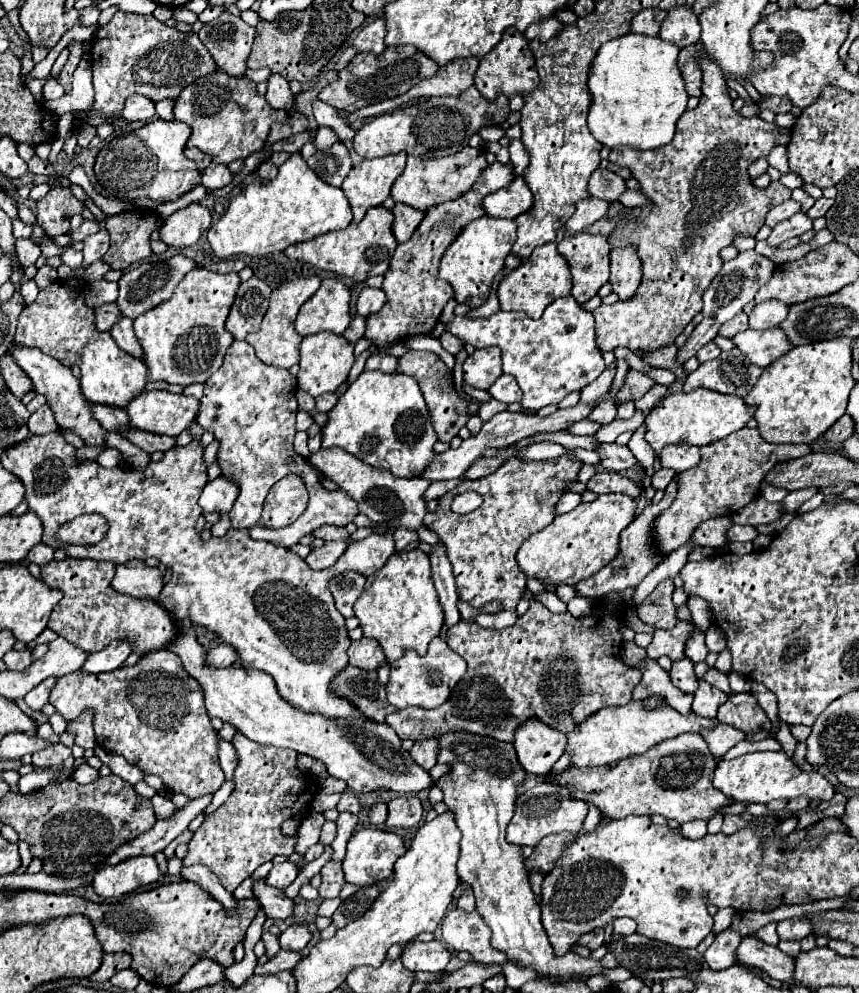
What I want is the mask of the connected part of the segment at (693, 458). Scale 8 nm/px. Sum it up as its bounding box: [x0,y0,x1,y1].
[657,443,699,471]

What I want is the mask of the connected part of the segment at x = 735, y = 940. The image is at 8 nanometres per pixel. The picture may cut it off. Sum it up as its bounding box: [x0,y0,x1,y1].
[705,929,743,971]

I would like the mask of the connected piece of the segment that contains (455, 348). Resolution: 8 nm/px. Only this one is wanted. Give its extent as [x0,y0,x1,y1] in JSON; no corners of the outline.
[439,331,465,355]

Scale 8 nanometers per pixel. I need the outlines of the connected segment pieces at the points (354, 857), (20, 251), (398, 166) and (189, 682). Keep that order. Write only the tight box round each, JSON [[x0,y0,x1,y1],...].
[[343,827,407,887],[15,239,41,267],[341,153,405,223],[49,651,225,799]]

